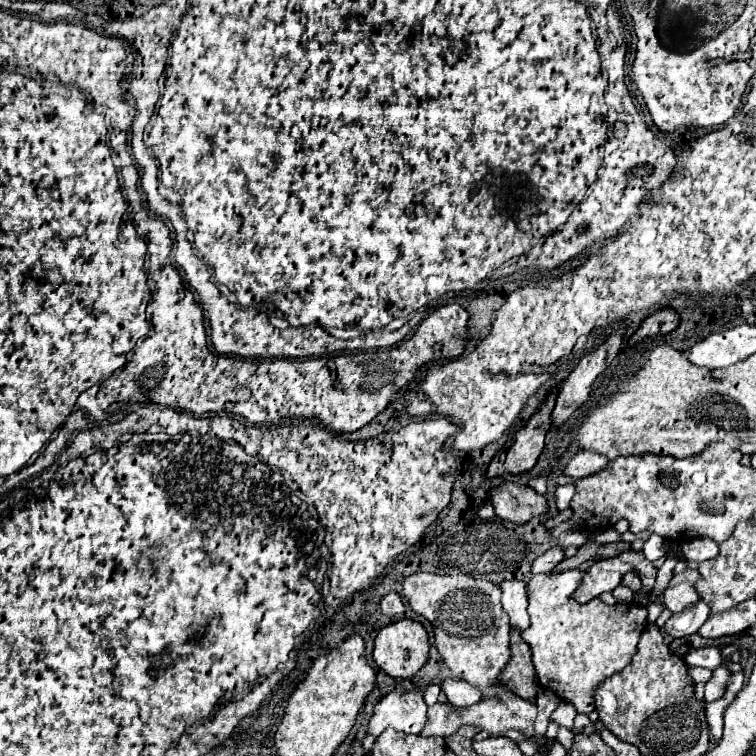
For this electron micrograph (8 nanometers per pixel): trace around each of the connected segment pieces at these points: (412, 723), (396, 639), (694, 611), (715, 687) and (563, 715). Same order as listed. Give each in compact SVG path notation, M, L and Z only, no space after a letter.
M420 691L388 693L374 707L374 715L368 725L368 733L382 735L388 727L402 733L420 733L428 725L428 705Z
M400 619L400 621L384 627L378 633L378 637L374 641L374 661L390 677L410 679L430 659L430 641L428 639L430 639L428 631L424 629L422 623L412 621L412 619Z
M698 601L694 607L688 607L680 613L674 613L666 621L664 633L672 639L682 639L682 637L688 637L692 633L698 633L698 629L704 625L706 619L708 619L708 605L704 605L704 601Z
M726 657L726 659L724 659L724 665L712 671L710 681L706 683L706 699L708 699L708 701L716 701L716 699L724 697L726 687L728 687L728 683L730 683L730 679L732 679L732 671L728 669L730 663L732 663L732 659Z
M560 701L556 711L551 715L550 720L556 721L560 726L571 729L577 712L570 702Z

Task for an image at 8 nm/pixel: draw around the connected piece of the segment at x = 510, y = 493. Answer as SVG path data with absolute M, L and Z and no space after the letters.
M510 481L492 491L492 505L500 519L512 521L516 525L524 525L530 519L548 513L548 501L544 495L538 495L528 485L518 485Z

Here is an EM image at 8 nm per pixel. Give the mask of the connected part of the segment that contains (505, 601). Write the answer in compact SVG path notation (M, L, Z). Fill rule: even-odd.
M502 581L502 607L510 615L510 627L520 633L528 629L528 597L524 581Z

